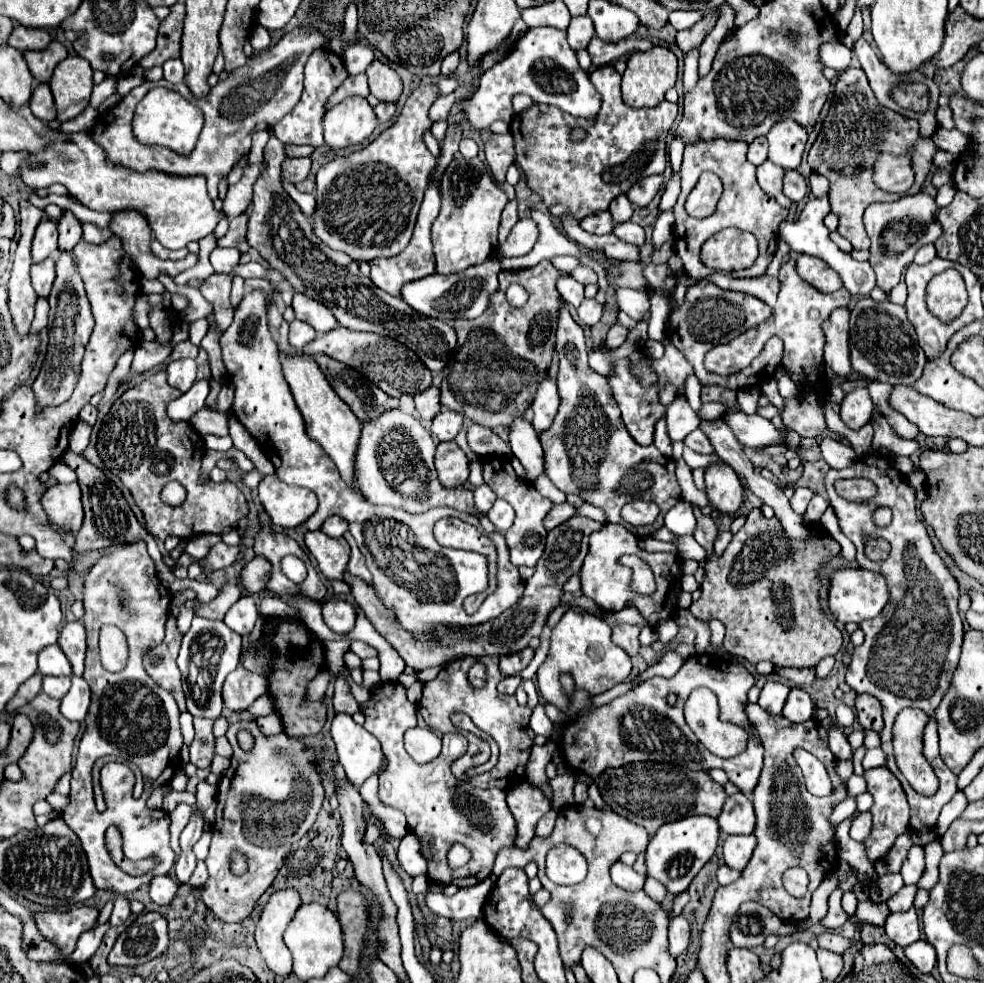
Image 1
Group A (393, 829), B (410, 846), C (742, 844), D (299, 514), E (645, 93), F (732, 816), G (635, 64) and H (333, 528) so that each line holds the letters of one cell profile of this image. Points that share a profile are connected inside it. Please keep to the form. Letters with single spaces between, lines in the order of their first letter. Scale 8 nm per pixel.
A
B
C
D
E G
F
H

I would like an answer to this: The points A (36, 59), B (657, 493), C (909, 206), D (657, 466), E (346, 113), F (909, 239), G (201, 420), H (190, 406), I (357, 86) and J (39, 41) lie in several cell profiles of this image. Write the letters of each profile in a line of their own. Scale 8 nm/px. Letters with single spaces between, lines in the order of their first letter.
A
B D
C F
E
G
H
I
J

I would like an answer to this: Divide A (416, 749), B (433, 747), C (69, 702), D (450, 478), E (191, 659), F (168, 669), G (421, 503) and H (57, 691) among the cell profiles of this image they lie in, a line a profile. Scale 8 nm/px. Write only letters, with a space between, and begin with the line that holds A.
A B
C
D
E
F
G
H

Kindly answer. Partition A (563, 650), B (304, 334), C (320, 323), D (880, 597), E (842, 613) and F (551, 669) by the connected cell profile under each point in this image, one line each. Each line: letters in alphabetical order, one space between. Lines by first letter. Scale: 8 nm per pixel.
A F
B
C
D E

